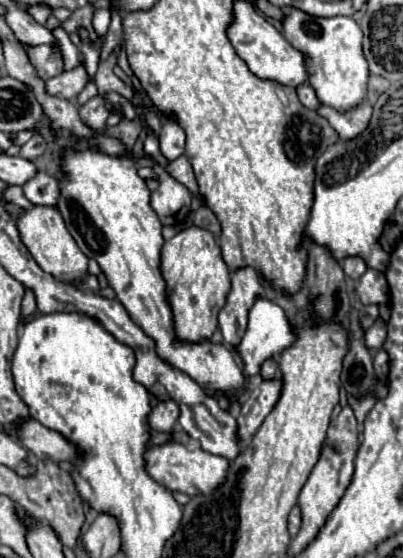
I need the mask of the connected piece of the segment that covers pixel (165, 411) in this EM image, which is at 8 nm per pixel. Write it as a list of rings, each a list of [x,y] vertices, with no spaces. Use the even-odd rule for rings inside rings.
[[[173,399],[161,401],[149,415],[149,427],[155,431],[171,431],[179,419],[179,405]]]

